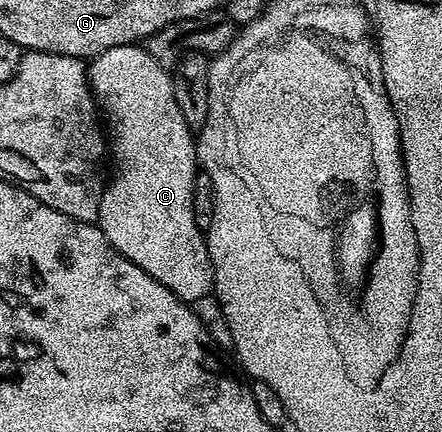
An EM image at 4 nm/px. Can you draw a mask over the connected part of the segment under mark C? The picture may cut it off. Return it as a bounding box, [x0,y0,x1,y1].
[87,44,213,304]

